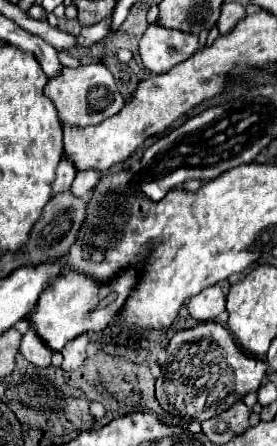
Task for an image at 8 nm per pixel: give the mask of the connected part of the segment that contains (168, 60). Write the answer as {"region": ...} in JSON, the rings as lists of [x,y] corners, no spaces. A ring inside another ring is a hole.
{"region":[[[149,24],[139,40],[139,56],[145,70],[153,74],[169,72],[199,50],[197,36],[181,30],[169,30],[159,24]]]}

